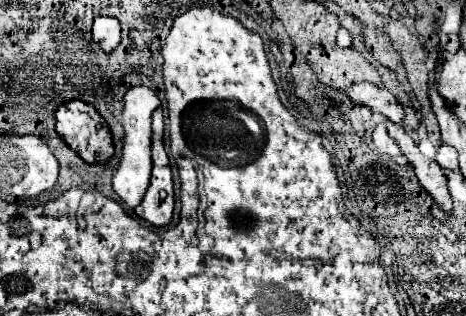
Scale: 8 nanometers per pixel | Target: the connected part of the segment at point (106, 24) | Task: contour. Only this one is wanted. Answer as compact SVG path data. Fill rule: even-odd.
M99 16L93 22L93 40L105 50L113 52L121 42L121 24L117 18Z

